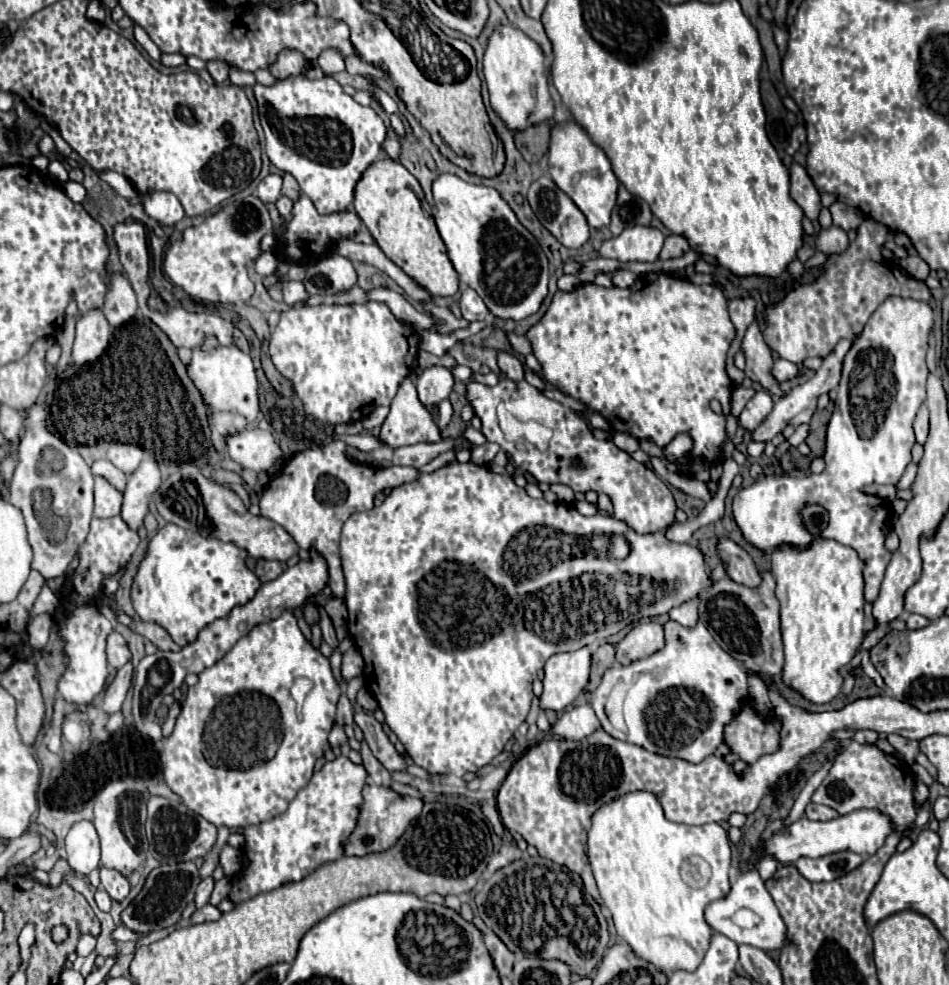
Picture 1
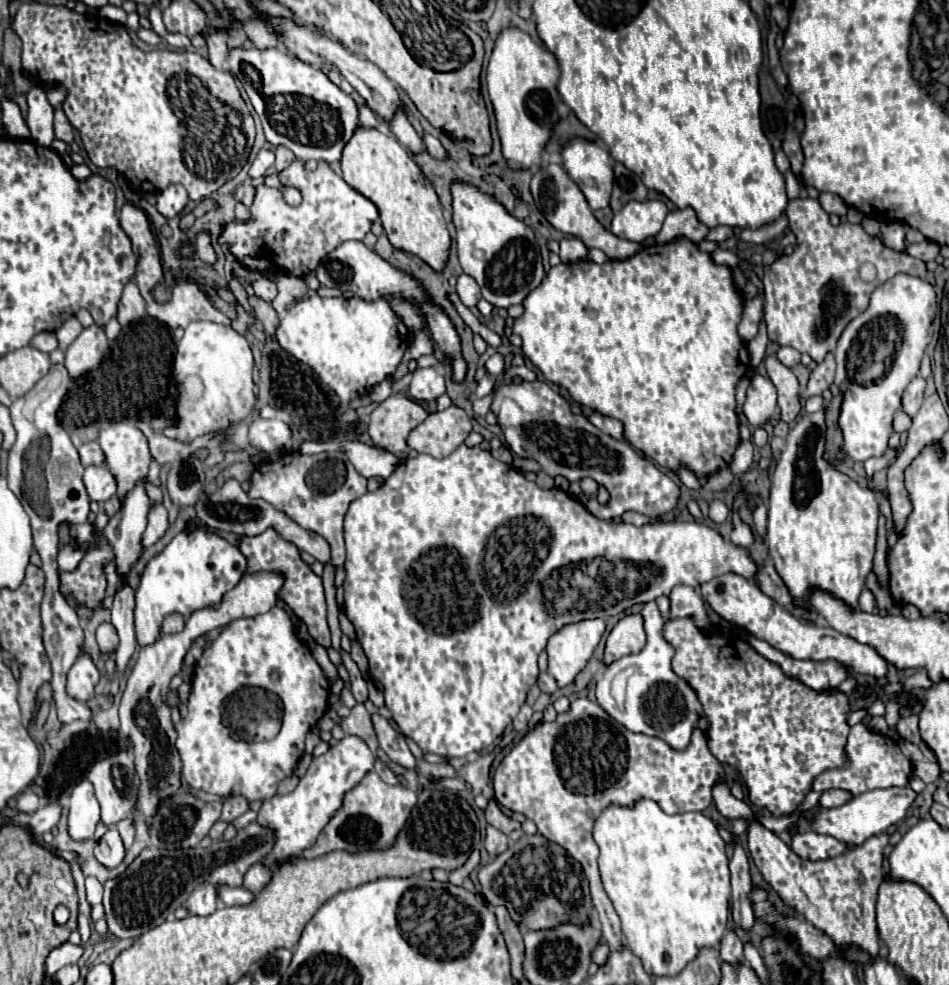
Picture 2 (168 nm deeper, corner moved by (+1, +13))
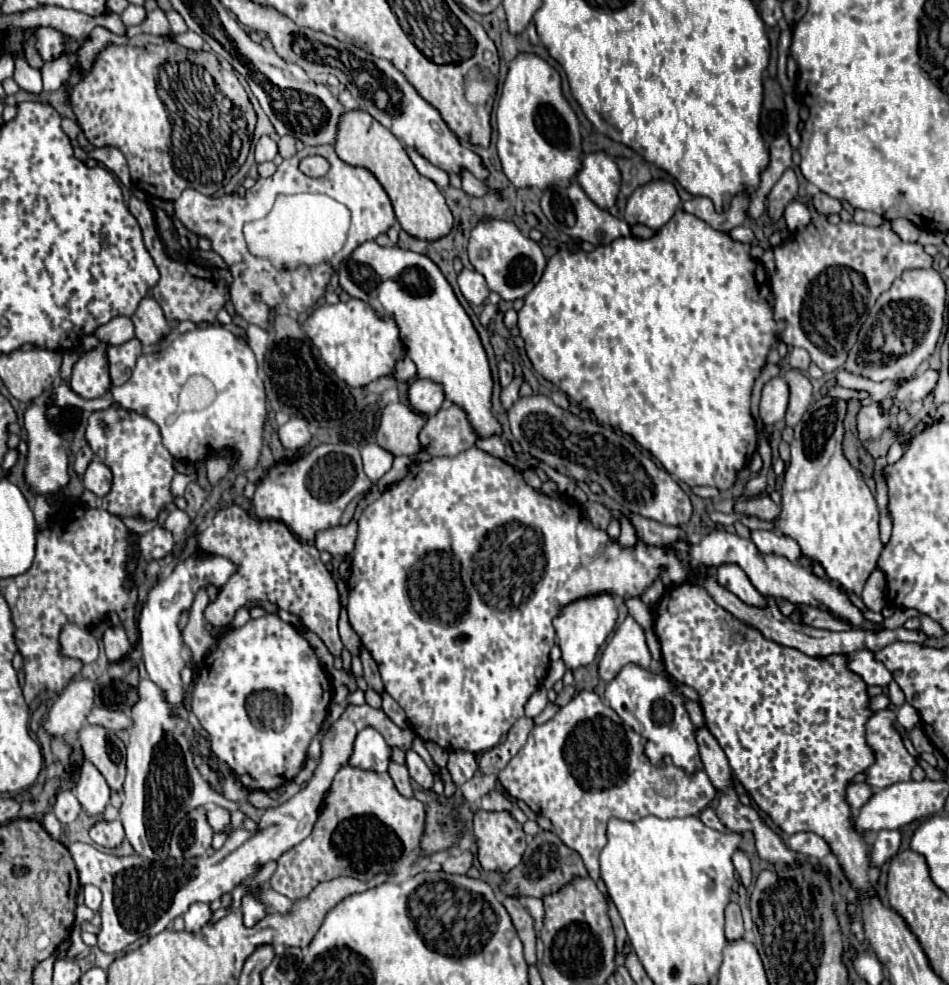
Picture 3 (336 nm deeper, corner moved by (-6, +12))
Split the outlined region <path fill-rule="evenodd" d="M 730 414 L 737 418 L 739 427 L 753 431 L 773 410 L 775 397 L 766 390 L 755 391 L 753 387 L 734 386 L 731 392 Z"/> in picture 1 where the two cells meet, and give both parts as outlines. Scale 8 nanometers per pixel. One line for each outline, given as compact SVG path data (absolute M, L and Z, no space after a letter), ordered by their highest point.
M734 386L734 389L732 390L731 394L731 401L730 401L730 405L731 405L731 410L730 410L730 414L732 414L733 416L735 416L737 418L737 424L739 425L739 427L741 426L741 421L739 421L738 417L740 417L741 412L743 411L743 409L745 408L745 405L747 402L749 402L749 399L751 399L751 397L753 397L753 395L755 395L755 393L757 393L753 387L751 386L749 387L743 387L741 386Z
M766 390L756 391L755 395L749 399L745 408L738 417L741 427L746 431L753 431L767 418L773 410L775 397Z

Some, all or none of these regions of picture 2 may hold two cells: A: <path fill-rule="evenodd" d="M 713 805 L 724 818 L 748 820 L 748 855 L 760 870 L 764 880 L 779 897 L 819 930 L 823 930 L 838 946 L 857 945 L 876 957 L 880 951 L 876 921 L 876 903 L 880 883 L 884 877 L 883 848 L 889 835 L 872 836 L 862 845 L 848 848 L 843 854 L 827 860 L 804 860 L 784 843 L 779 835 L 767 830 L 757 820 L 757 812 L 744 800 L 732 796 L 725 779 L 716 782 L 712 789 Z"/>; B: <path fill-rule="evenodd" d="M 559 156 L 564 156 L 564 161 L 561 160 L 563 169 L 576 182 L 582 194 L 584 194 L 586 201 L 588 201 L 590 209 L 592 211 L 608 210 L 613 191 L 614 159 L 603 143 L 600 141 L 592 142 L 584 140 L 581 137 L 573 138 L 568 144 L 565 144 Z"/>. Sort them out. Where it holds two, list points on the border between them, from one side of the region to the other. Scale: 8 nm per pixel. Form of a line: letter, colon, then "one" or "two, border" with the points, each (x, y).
A: one
B: one

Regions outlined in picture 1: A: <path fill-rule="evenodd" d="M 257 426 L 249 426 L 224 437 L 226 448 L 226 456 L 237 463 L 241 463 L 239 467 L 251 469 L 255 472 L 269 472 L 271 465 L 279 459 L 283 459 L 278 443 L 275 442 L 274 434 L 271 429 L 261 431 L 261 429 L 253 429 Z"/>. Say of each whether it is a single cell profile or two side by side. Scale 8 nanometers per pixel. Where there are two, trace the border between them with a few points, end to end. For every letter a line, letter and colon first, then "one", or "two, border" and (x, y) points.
A: one

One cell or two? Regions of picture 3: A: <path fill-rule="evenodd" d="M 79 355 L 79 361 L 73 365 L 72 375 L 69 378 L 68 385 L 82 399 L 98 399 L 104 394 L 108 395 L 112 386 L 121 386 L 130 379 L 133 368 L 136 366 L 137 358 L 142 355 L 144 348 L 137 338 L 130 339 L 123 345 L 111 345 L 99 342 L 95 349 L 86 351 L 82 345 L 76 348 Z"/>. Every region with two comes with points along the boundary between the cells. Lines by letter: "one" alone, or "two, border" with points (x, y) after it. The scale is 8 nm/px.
A: two, border (108, 346), (106, 348), (106, 356), (112, 385)

